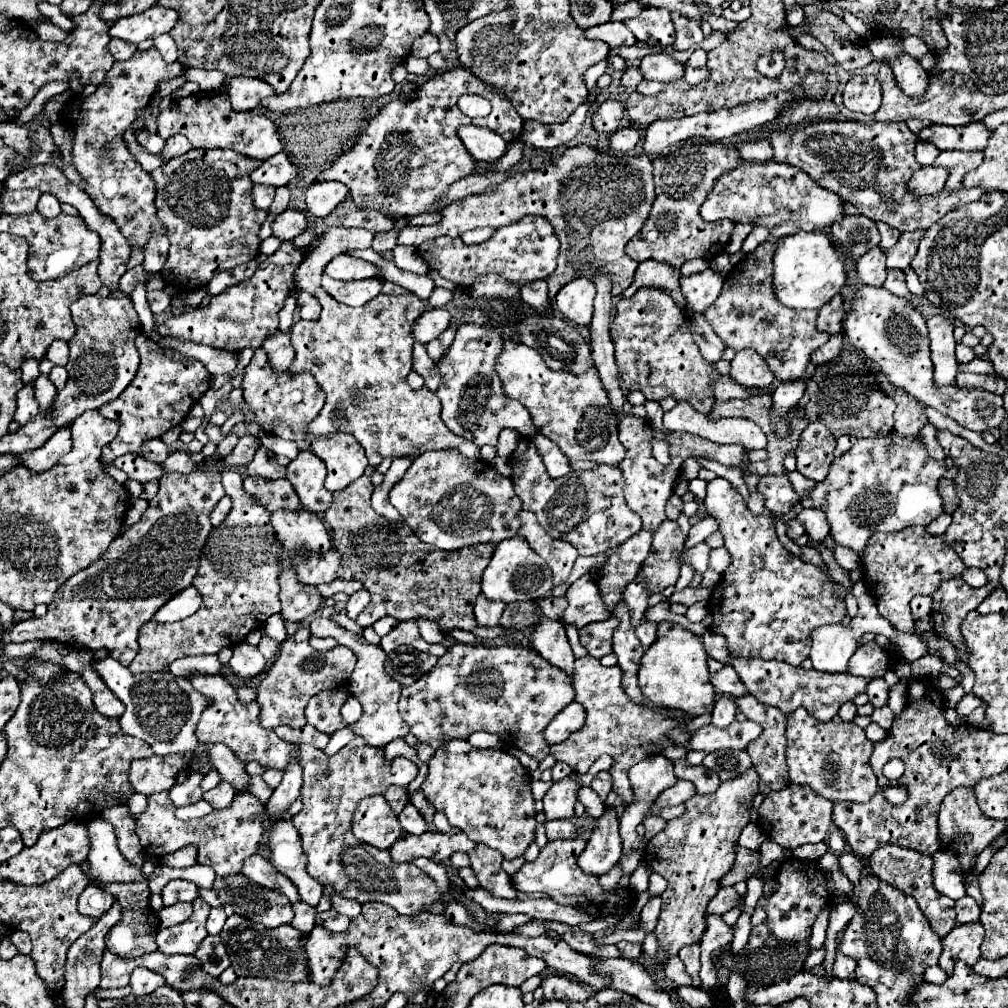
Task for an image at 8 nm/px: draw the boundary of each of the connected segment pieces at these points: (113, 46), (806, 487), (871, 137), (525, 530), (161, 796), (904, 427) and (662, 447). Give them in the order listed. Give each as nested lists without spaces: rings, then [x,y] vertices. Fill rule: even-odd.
[[[111,39],[109,51],[115,57],[115,61],[127,61],[127,59],[131,59],[137,53],[137,45],[127,43],[123,39]]]
[[[799,471],[787,473],[787,477],[789,477],[789,481],[791,481],[791,485],[793,485],[793,489],[795,489],[795,493],[797,493],[797,495],[799,495],[799,493],[807,493],[807,491],[811,491],[811,489],[817,485],[815,481],[811,481],[811,479],[803,477]]]
[[[823,121],[811,123],[799,131],[773,131],[769,137],[775,159],[803,169],[817,185],[841,195],[873,221],[883,221],[899,231],[927,229],[945,213],[961,205],[979,201],[987,191],[983,187],[961,189],[915,199],[905,191],[907,179],[917,169],[915,133],[905,123],[859,123],[859,121]]]
[[[521,509],[517,513],[517,519],[521,523],[521,527],[517,529],[517,535],[529,543],[529,547],[551,567],[553,571],[553,585],[563,585],[573,569],[573,563],[577,559],[577,551],[573,545],[563,543],[561,539],[553,539],[551,535],[547,535],[547,531],[543,527],[539,527],[535,513]]]
[[[169,791],[155,793],[147,799],[149,799],[147,811],[137,817],[137,835],[147,855],[163,857],[167,853],[177,851],[183,845],[195,845],[199,849],[197,863],[215,867],[217,877],[225,879],[239,873],[239,867],[243,865],[245,857],[251,857],[257,853],[259,839],[263,835],[265,803],[261,803],[253,793],[237,793],[229,807],[213,809],[207,817],[201,817],[199,821],[175,819],[177,807],[171,803]]]
[[[903,389],[895,391],[895,425],[893,431],[901,437],[909,437],[909,435],[917,435],[917,431],[927,423],[927,417],[923,413],[923,407],[919,405],[919,401],[911,395],[903,395]]]
[[[653,439],[651,443],[653,443],[653,445],[651,445],[651,447],[653,447],[653,457],[665,465],[666,454],[669,453],[667,443],[665,443],[665,441],[659,441],[659,439]]]

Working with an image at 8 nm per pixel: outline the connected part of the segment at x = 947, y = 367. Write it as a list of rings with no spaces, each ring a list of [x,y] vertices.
[[[935,315],[927,319],[929,339],[931,339],[931,361],[933,361],[933,383],[937,389],[953,385],[959,363],[955,359],[955,337],[953,323],[945,315]]]

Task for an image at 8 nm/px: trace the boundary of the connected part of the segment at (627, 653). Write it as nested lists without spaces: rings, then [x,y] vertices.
[[[619,601],[613,607],[611,615],[615,619],[619,619],[619,627],[613,633],[613,653],[617,655],[617,659],[619,659],[617,665],[623,671],[623,689],[633,703],[643,703],[645,699],[637,685],[637,671],[639,671],[639,661],[645,651],[631,625],[631,615],[627,611],[627,605],[623,601]]]

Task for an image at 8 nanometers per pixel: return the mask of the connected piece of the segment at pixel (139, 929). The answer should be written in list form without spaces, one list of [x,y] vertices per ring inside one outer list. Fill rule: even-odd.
[[[105,883],[103,889],[107,889],[123,907],[123,917],[119,921],[119,925],[115,925],[109,933],[107,933],[107,949],[123,959],[131,959],[131,957],[141,957],[147,955],[151,951],[157,949],[155,945],[155,935],[159,929],[159,921],[155,911],[151,911],[149,907],[149,887],[147,883]]]

